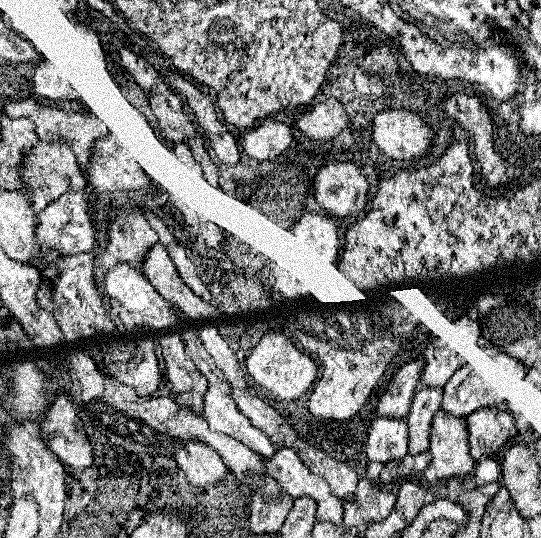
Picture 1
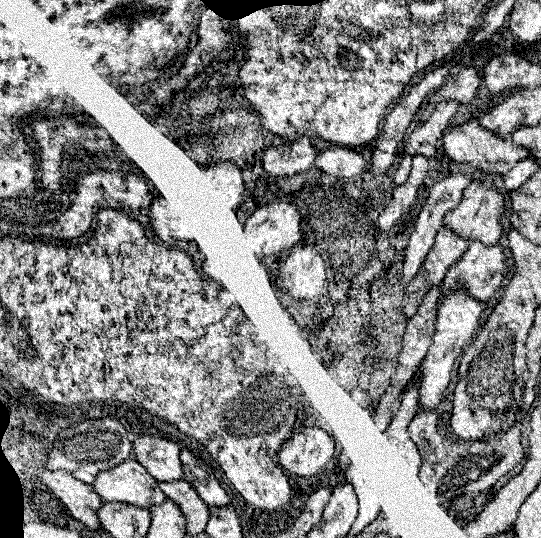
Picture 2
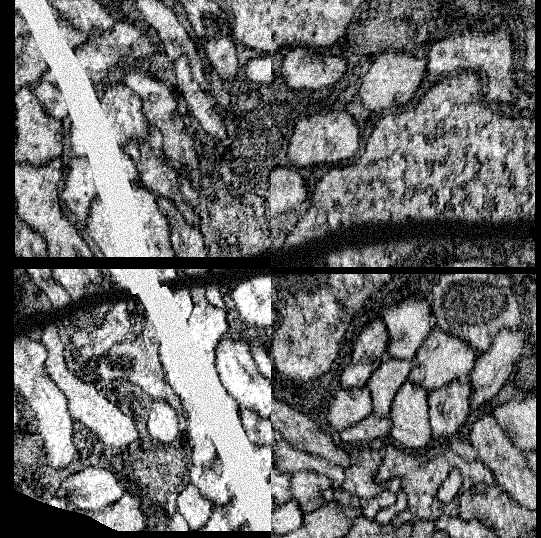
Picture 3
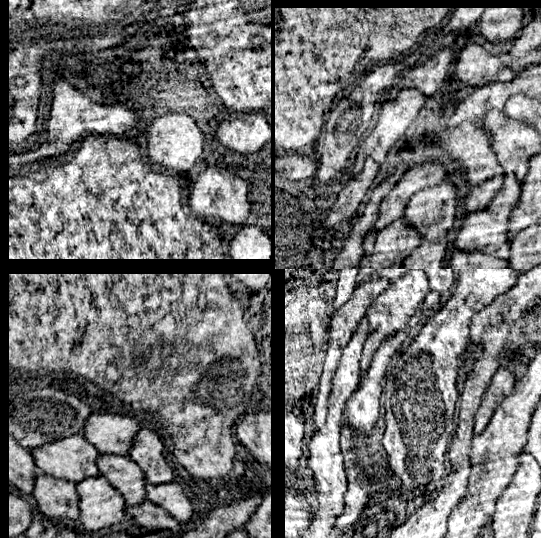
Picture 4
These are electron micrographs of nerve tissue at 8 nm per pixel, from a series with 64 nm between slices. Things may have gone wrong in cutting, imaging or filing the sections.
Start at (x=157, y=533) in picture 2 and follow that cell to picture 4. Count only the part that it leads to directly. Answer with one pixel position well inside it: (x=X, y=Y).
(x=100, y=509)

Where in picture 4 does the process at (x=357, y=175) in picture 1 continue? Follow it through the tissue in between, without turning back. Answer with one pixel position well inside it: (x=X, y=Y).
(x=220, y=195)

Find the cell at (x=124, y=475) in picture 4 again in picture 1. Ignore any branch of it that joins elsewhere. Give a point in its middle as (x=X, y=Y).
(x=426, y=403)

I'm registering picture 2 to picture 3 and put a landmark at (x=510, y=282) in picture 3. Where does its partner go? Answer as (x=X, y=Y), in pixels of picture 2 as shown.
(x=56, y=434)

